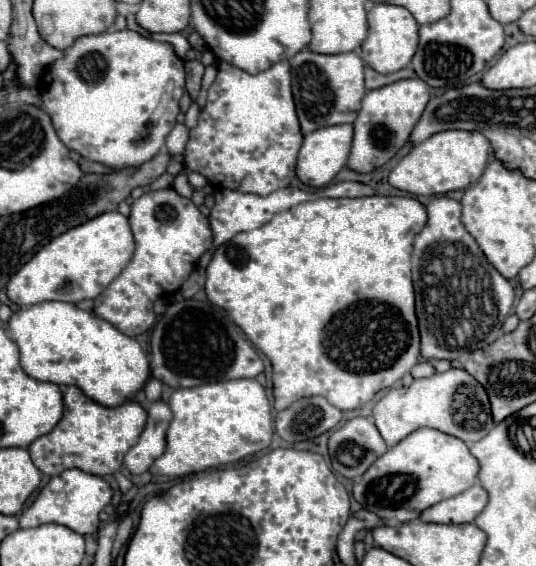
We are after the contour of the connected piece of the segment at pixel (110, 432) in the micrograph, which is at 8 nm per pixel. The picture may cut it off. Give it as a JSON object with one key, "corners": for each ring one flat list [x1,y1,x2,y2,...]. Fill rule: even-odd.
{"corners":[[78,387,64,391,64,415,58,425,30,445,34,465,46,475,58,475,66,469,82,469,92,475,112,475,122,467,126,451,138,441,146,427,148,411,134,399,126,399,118,407,104,407,86,397]]}

